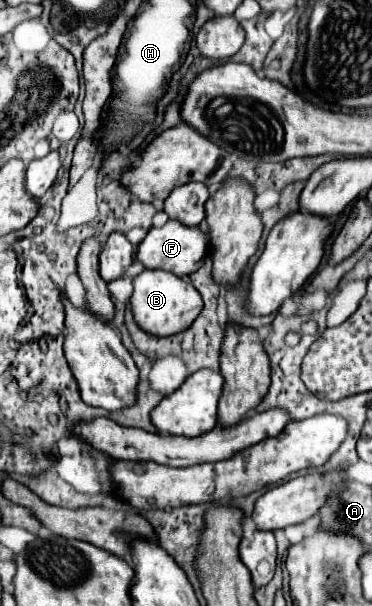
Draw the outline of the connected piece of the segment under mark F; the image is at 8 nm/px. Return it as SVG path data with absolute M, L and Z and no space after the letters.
M169 219L163 227L149 229L147 237L141 241L137 249L137 259L147 269L163 269L163 271L175 273L177 277L185 277L199 269L201 259L207 253L207 247L209 247L209 237L199 227L189 227L177 219Z

